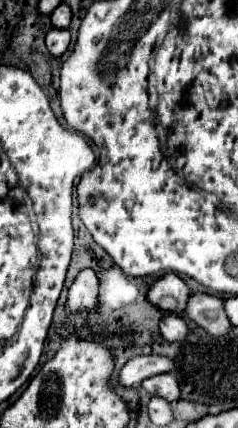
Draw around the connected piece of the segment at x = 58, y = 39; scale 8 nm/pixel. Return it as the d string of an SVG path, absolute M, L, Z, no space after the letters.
M52 28L48 34L46 34L46 46L50 50L52 56L62 56L68 46L70 46L70 32L68 30L58 30L58 28Z

